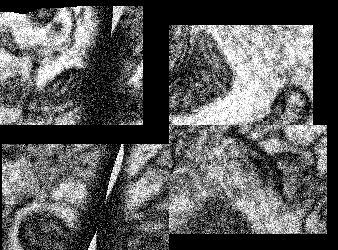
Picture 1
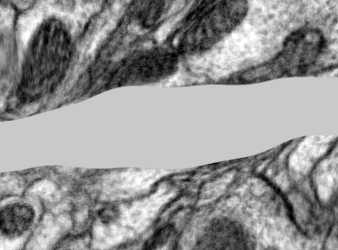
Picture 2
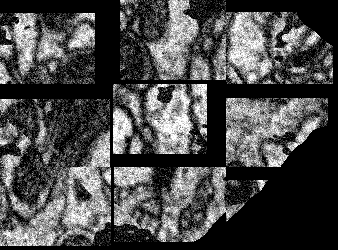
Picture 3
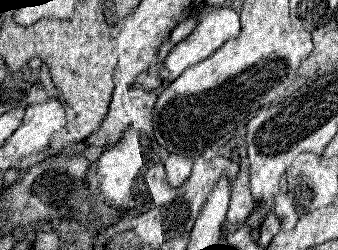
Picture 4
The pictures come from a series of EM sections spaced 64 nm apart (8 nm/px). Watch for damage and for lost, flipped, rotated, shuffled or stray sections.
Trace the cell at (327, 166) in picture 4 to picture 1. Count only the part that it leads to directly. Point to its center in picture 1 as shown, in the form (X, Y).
(35, 23)

